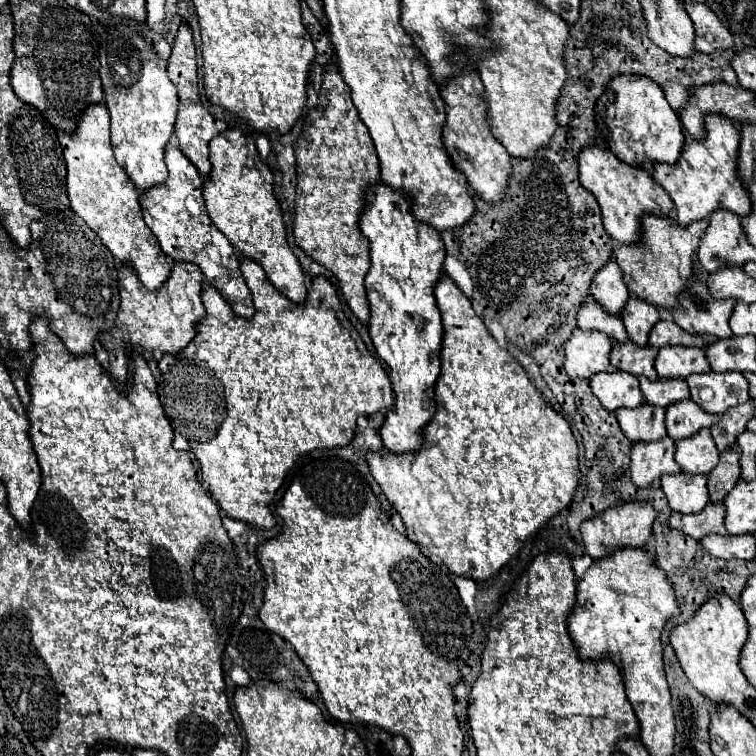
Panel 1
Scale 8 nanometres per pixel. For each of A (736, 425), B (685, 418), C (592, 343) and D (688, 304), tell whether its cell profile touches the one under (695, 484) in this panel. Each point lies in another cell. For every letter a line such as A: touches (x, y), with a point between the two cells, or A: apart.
A: apart
B: apart
C: apart
D: apart

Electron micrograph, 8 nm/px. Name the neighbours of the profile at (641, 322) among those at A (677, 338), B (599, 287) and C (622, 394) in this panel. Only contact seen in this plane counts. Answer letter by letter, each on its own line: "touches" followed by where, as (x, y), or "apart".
A: touches (651, 330)
B: touches (624, 305)
C: apart

